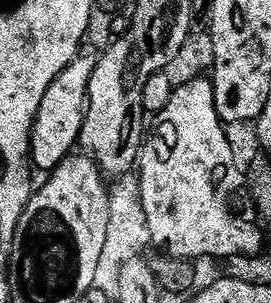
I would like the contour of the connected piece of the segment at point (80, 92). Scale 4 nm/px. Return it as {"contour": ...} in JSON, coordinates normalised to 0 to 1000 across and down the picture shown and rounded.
{"contour":[[[328,152],[306,155],[273,201],[232,231],[177,284],[177,310],[162,310],[162,337],[148,337],[148,363],[133,376],[125,439],[111,446],[111,525],[122,551],[159,574],[203,568],[292,485],[303,459],[303,419],[317,399],[317,363],[332,327],[332,274],[354,231],[369,185]]]}

